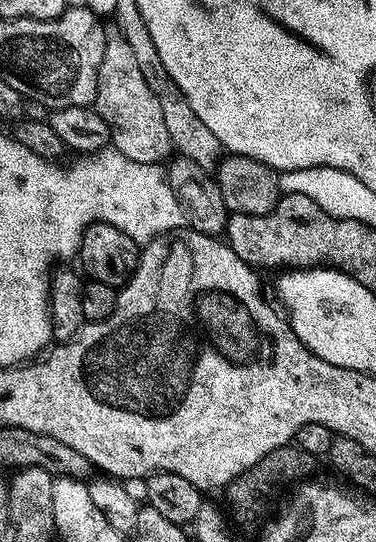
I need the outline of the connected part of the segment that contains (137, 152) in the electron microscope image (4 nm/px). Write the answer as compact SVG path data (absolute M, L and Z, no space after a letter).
M119 34L108 35L105 42L93 107L109 126L114 151L125 154L125 158L133 158L133 162L163 164L172 155L171 135L161 114L161 102L157 102L157 94L149 90L141 75L141 66L137 66L137 58L133 58L133 50Z

